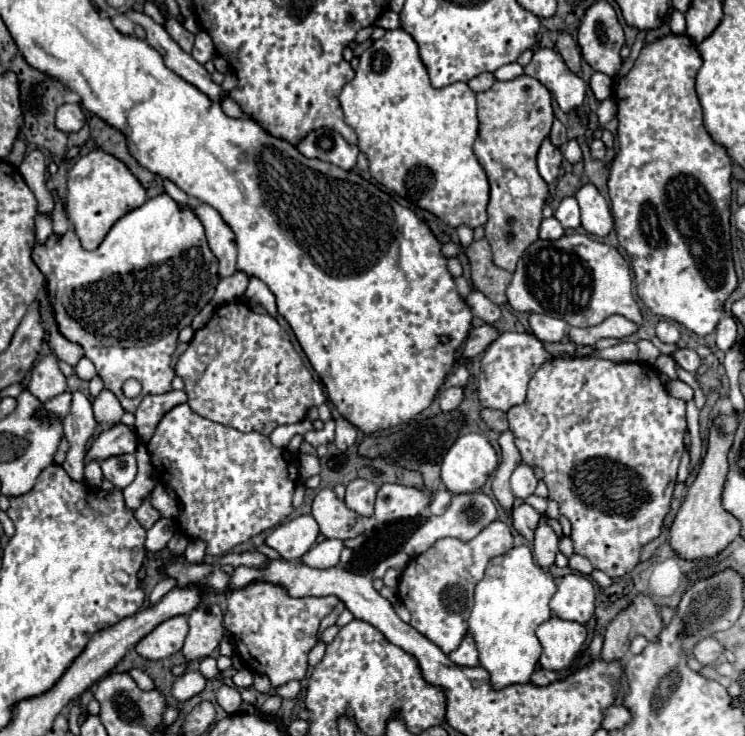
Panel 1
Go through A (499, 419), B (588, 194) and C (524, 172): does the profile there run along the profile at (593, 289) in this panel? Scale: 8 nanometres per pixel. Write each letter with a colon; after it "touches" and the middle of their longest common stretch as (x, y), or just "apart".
A: apart
B: touches (594, 236)
C: touches (523, 254)

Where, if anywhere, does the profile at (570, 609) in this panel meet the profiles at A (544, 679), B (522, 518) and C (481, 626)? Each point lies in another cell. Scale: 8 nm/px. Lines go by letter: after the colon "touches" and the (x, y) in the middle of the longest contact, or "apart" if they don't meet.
A: apart
B: apart
C: touches (551, 598)

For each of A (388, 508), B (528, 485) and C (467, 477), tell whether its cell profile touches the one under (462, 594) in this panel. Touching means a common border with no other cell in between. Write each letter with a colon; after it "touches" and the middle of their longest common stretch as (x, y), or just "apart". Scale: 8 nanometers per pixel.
A: apart
B: apart
C: apart

